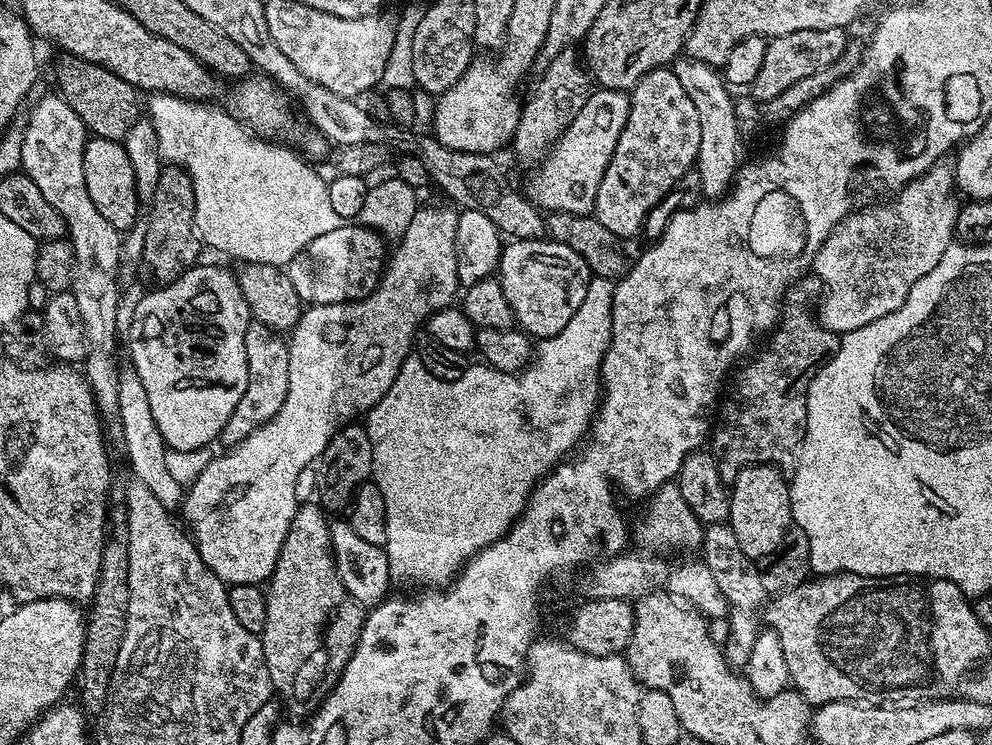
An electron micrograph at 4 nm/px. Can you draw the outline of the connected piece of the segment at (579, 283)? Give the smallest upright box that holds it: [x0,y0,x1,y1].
[498,238,593,341]

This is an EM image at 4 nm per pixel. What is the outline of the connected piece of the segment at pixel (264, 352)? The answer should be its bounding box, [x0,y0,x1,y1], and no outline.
[219,322,290,449]

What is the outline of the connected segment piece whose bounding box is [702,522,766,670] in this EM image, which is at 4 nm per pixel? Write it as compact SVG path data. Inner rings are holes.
M727 522L705 527L702 559L710 566L710 574L714 574L714 579L718 581L718 590L722 590L722 594L728 600L729 640L723 646L724 657L733 668L743 669L750 658L755 640L762 631L761 609L766 604L766 593L760 577L761 569L757 561L742 554L742 546L738 546L738 538L734 538L732 525Z

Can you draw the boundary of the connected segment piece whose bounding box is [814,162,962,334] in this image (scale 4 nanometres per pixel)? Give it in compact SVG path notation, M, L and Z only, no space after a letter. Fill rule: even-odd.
M944 162L933 164L928 171L904 185L895 193L896 204L880 204L877 208L853 211L828 235L818 250L814 265L814 273L824 283L818 319L826 330L843 334L870 326L870 322L878 322L878 318L886 318L886 314L894 314L894 310L906 302L910 286L938 266L938 258L946 254L957 235L956 220L962 207L953 169L946 165Z

